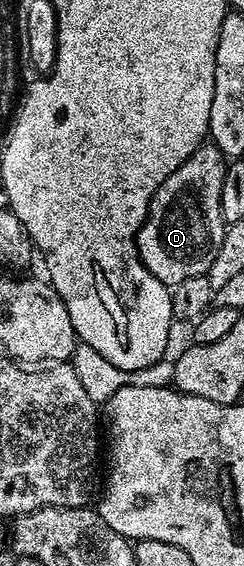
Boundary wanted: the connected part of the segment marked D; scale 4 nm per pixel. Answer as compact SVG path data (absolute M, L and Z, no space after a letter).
M202 145L153 194L145 224L137 234L137 252L143 265L165 287L172 289L188 278L208 276L227 226L221 212L226 166L218 147Z

